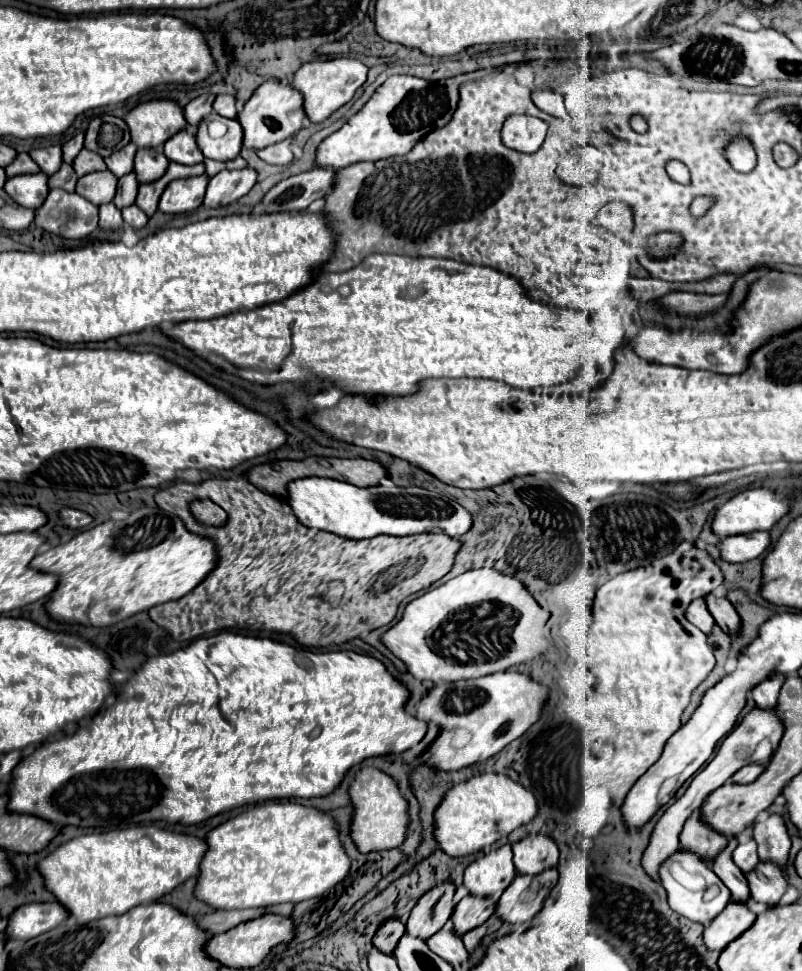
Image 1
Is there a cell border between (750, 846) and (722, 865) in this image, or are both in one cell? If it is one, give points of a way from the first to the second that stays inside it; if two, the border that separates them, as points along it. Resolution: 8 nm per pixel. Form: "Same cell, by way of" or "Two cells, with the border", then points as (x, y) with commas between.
Two cells, with the border (741, 840), (739, 842), (739, 845), (736, 847), (736, 849), (734, 849), (734, 852), (732, 853), (732, 859), (733, 862), (744, 872)

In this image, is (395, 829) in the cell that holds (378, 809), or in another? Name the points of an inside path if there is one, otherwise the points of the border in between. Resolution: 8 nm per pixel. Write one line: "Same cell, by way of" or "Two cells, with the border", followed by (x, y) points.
Same cell, by way of (385, 820)

